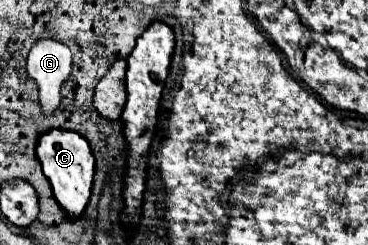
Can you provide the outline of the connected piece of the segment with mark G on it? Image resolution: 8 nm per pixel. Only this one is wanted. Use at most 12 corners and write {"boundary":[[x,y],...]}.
{"boundary":[[51,38],[35,42],[27,74],[39,88],[43,114],[61,104],[71,50]]}

